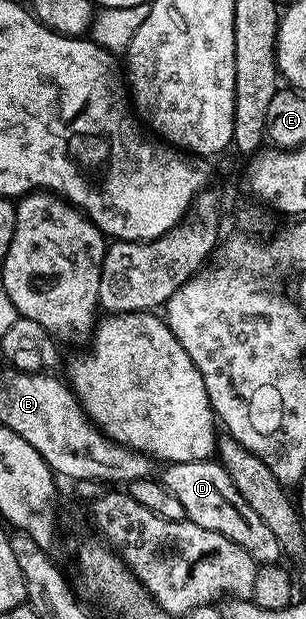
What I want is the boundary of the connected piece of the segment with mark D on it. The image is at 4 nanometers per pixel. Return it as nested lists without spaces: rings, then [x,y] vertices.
[[[217,460],[193,461],[192,463],[169,462],[166,469],[160,474],[160,480],[176,499],[180,499],[180,504],[186,512],[186,520],[204,527],[208,531],[216,531],[224,535],[224,539],[232,539],[252,559],[259,563],[274,563],[283,556],[282,544],[276,539],[272,531],[268,531],[264,519],[252,511],[251,505],[244,500],[244,495],[236,491],[236,483],[228,475],[228,471]]]

